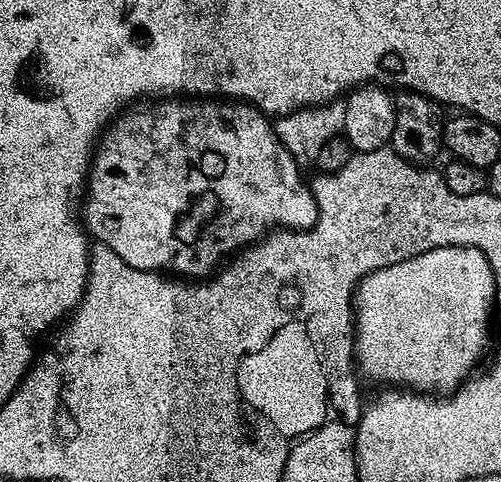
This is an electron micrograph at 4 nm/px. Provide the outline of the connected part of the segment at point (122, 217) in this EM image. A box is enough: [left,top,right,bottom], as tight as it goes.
[81,97,319,277]

